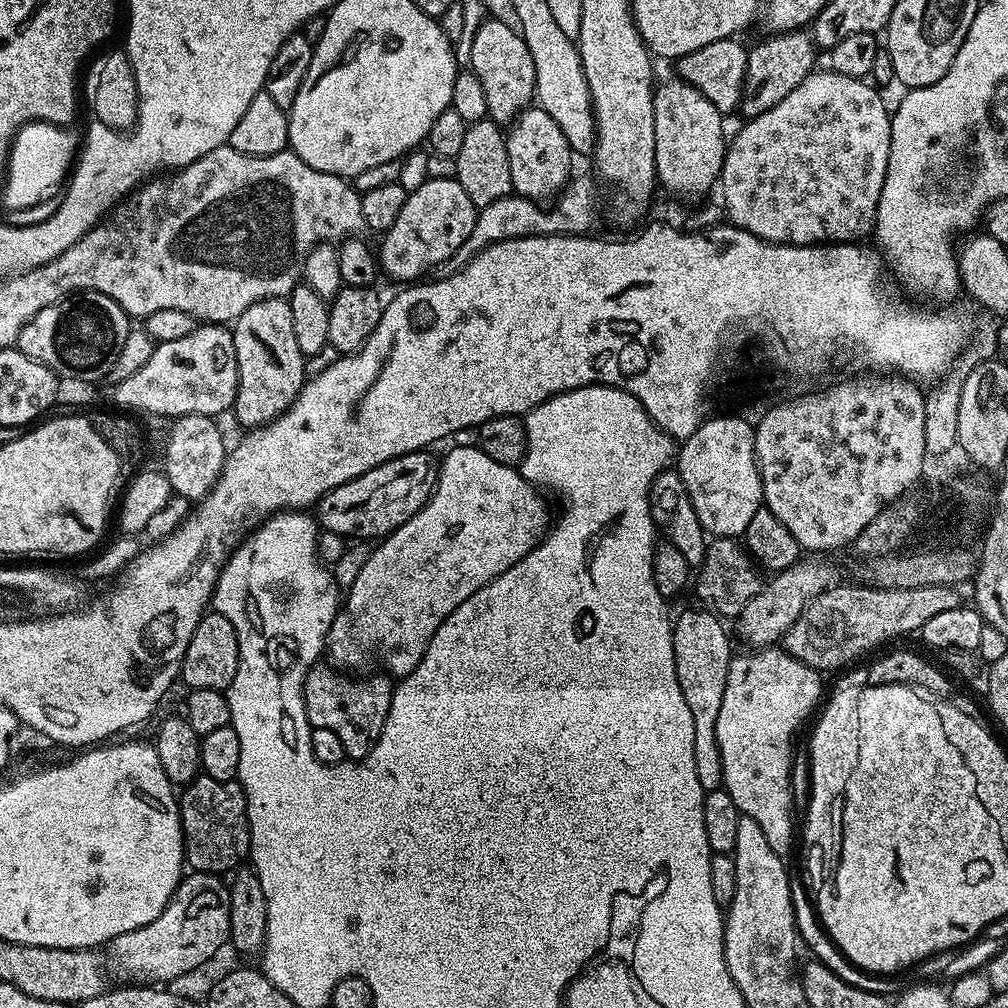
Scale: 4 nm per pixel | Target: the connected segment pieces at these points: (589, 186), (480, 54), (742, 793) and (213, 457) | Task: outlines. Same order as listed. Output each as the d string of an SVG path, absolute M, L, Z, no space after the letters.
M589 175L590 177L578 176L569 179L567 188L559 196L555 197L551 206L545 206L535 200L528 200L525 196L511 194L498 198L496 202L479 209L476 214L474 230L470 230L470 238L466 238L466 242L462 242L462 246L452 256L451 267L458 269L472 261L489 244L497 244L510 238L578 236L591 233L593 231L592 227L596 224L597 181L591 175Z
M486 19L474 35L470 70L478 75L485 91L487 119L501 126L511 125L512 121L531 105L535 97L537 75L534 71L534 58L530 55L524 37L511 24L502 20Z
M773 646L771 648L758 648L755 650L744 650L741 654L733 655L732 661L729 663L729 674L726 677L726 690L723 695L722 708L718 713L717 720L717 742L721 748L722 758L722 774L724 775L723 789L730 794L730 798L734 798L734 806L738 806L738 810L742 815L750 815L755 822L762 828L762 833L766 834L766 839L770 842L770 847L780 857L788 858L792 852L792 843L798 840L798 820L792 817L792 804L794 805L794 797L792 795L792 762L794 759L794 747L792 748L792 739L796 736L796 731L803 726L808 720L808 715L812 711L817 711L820 700L820 679L821 673L817 669L806 666L802 662L798 662L798 658L794 658L790 653L784 651L783 647Z
M186 414L175 417L168 429L168 444L162 453L162 471L170 482L173 493L189 502L203 500L218 482L220 472L224 468L226 444L224 448L224 436L216 423L211 416Z

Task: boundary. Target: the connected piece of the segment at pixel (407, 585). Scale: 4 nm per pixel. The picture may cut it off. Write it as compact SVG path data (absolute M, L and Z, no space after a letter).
M478 446L449 449L444 460L442 456L439 461L436 489L426 506L375 545L377 548L365 558L352 585L346 588L346 606L337 612L326 637L327 659L345 673L372 674L379 670L392 678L410 675L422 662L422 654L426 654L438 626L470 594L482 590L482 586L526 558L550 531L548 508L537 485L521 476L516 468L494 462Z

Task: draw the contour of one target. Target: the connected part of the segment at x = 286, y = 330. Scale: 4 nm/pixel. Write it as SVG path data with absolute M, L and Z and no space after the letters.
M275 296L254 302L254 306L242 310L242 314L231 325L230 331L234 338L234 354L238 366L238 390L234 405L236 420L244 430L261 428L263 424L269 424L271 420L279 418L296 401L306 379L306 358L302 350L298 350L298 342L294 338L294 317L290 315L287 299Z

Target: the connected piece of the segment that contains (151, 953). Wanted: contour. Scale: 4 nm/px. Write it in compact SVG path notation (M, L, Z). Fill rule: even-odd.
M192 872L181 879L166 910L146 926L118 934L106 945L106 968L121 976L124 982L139 982L144 986L160 986L163 980L176 980L187 972L203 966L216 956L220 947L229 943L229 885L211 872Z

